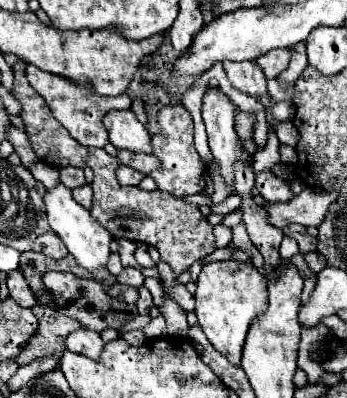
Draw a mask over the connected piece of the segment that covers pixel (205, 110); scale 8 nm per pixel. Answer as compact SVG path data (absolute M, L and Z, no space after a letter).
M206 90L202 100L202 118L210 140L210 150L214 154L214 160L220 162L220 172L230 186L234 182L234 162L240 160L250 164L250 158L242 150L234 132L234 114L236 106L228 100L228 96L222 90Z

